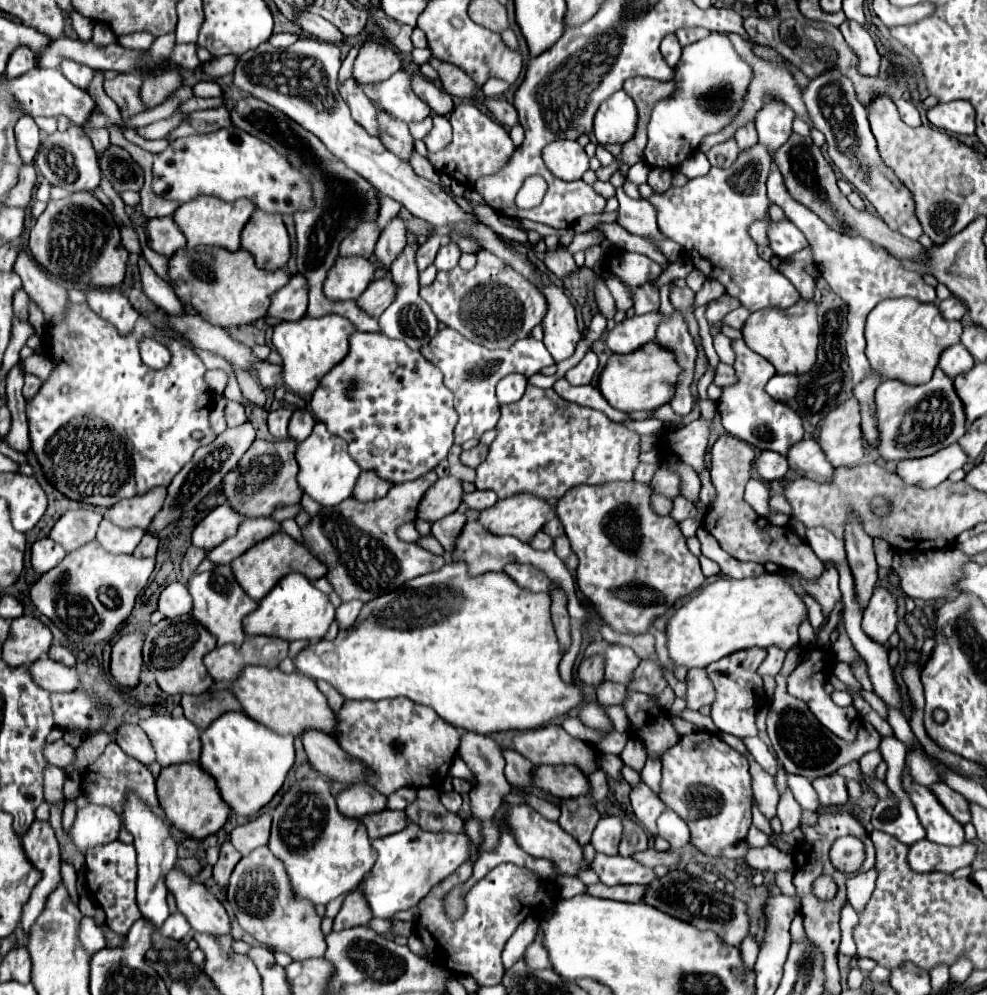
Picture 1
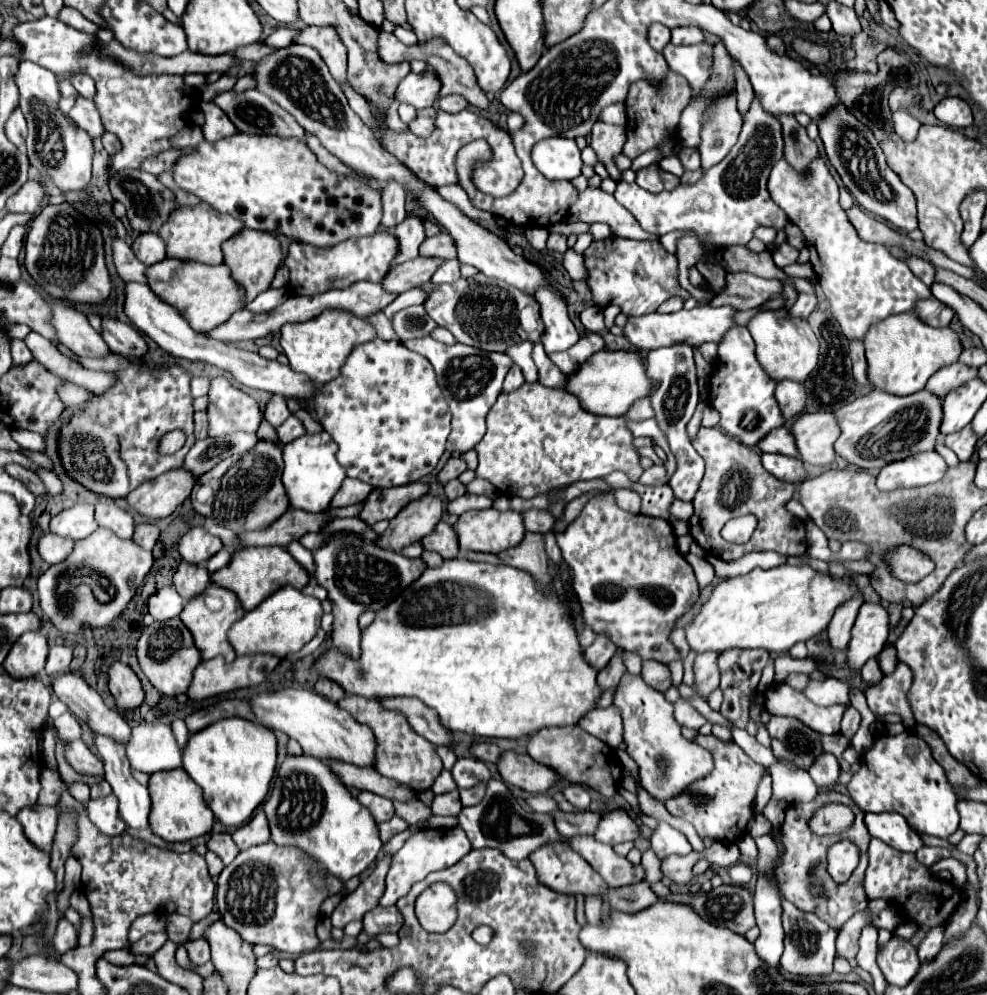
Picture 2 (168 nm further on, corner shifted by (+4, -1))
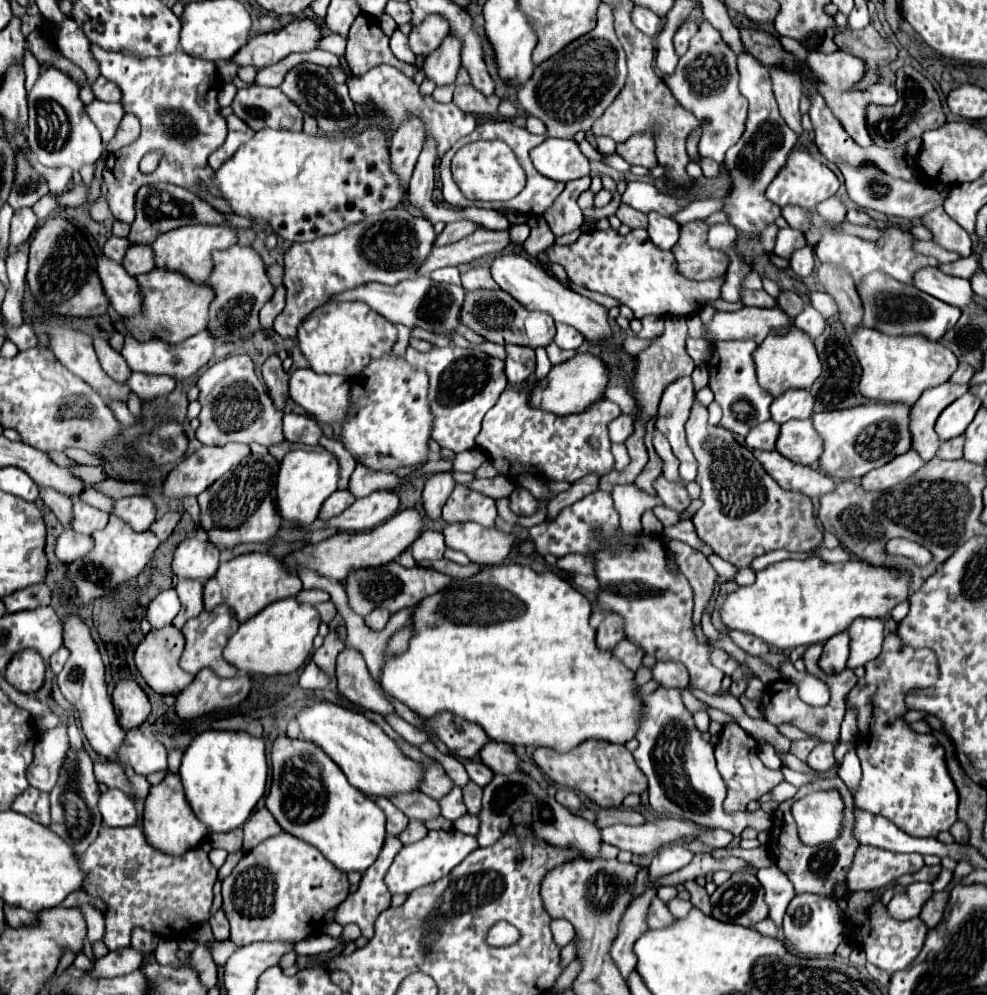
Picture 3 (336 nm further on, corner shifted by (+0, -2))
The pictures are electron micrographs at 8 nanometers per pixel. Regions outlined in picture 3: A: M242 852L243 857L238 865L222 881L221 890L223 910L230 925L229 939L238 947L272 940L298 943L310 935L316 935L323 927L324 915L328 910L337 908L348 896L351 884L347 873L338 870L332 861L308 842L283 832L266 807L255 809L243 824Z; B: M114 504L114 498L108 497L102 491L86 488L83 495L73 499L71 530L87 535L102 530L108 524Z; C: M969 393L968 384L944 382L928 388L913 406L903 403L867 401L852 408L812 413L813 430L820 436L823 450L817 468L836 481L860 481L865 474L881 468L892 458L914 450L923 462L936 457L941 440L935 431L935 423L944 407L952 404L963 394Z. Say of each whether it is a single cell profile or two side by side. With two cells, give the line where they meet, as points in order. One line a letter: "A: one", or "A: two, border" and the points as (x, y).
A: two, border (282, 832), (280, 831), (275, 835), (267, 837), (243, 853)
B: two, border (78, 498), (94, 506), (109, 514)
C: two, border (911, 406), (908, 410), (908, 433), (910, 435), (911, 448)

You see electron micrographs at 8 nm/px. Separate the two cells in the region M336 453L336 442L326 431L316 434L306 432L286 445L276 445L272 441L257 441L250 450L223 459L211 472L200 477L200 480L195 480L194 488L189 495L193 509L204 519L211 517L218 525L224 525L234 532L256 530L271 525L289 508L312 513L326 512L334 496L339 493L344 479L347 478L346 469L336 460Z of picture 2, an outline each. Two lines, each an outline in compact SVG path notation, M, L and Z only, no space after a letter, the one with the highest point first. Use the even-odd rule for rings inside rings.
M326 431L316 434L306 432L295 441L282 446L285 463L282 484L289 497L291 508L312 513L326 512L334 496L339 493L344 479L347 478L346 469L338 463L335 457L336 442Z
M257 441L250 450L223 459L211 472L206 473L200 480L195 480L194 488L189 495L193 509L203 518L210 518L218 525L237 532L239 530L256 530L271 525L276 518L284 515L291 508L289 497L282 484L282 473L285 467L283 461L283 446L272 441Z

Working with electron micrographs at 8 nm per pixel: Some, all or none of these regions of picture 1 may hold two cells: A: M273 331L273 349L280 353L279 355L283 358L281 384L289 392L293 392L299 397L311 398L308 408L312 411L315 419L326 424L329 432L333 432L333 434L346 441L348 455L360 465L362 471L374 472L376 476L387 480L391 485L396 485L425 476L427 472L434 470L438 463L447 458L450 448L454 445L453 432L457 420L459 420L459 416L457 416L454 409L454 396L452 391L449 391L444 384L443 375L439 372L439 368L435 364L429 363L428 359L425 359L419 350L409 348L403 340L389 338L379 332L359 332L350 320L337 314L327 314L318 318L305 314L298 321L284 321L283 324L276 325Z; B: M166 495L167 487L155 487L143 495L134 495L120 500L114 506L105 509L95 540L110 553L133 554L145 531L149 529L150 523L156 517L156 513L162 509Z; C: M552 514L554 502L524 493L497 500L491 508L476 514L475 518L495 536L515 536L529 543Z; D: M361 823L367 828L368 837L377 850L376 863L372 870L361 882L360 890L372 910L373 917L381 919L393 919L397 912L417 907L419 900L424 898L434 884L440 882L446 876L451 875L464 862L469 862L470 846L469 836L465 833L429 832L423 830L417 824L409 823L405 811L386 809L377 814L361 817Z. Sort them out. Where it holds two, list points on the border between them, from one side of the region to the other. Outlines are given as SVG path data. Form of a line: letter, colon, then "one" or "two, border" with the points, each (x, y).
A: two, border (356, 331), (348, 338), (349, 348), (347, 354), (319, 380), (310, 397)
B: two, border (103, 517), (105, 516), (118, 526), (135, 526), (145, 530)
C: one
D: two, border (409, 823), (394, 833), (377, 837), (372, 841)

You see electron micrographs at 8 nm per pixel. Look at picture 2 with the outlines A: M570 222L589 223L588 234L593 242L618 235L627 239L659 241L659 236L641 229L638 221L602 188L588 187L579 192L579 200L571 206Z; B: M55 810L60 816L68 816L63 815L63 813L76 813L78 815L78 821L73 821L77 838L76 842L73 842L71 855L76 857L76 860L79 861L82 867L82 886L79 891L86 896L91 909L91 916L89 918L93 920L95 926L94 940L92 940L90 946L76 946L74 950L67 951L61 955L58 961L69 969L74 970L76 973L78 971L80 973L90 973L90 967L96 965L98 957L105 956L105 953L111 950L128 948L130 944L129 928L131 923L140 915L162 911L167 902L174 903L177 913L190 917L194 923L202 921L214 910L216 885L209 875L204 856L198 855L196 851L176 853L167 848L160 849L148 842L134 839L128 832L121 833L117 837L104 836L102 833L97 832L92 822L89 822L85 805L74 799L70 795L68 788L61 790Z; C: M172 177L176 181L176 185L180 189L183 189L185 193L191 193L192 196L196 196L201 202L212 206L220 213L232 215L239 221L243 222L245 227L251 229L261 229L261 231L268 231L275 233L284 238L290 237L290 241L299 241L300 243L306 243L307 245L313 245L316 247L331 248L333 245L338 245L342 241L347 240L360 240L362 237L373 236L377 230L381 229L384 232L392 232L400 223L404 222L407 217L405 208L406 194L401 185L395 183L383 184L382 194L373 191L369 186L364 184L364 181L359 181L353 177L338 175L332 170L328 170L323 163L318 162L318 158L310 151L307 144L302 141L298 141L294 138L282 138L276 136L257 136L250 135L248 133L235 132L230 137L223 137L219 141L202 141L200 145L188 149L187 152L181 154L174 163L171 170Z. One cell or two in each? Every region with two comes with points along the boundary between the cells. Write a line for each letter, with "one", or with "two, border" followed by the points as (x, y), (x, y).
A: two, border (589, 224), (594, 221), (603, 222), (612, 234)
B: one
C: two, border (381, 194), (380, 208), (382, 215), (379, 223), (380, 228)

